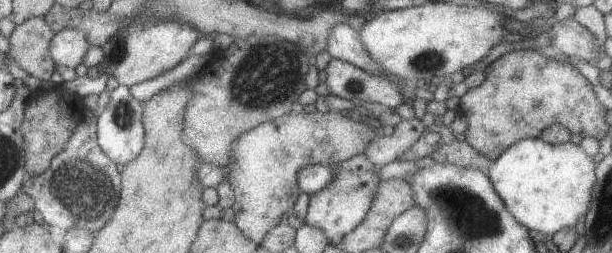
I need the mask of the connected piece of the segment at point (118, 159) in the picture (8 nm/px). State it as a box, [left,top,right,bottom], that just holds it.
[96,84,144,167]

